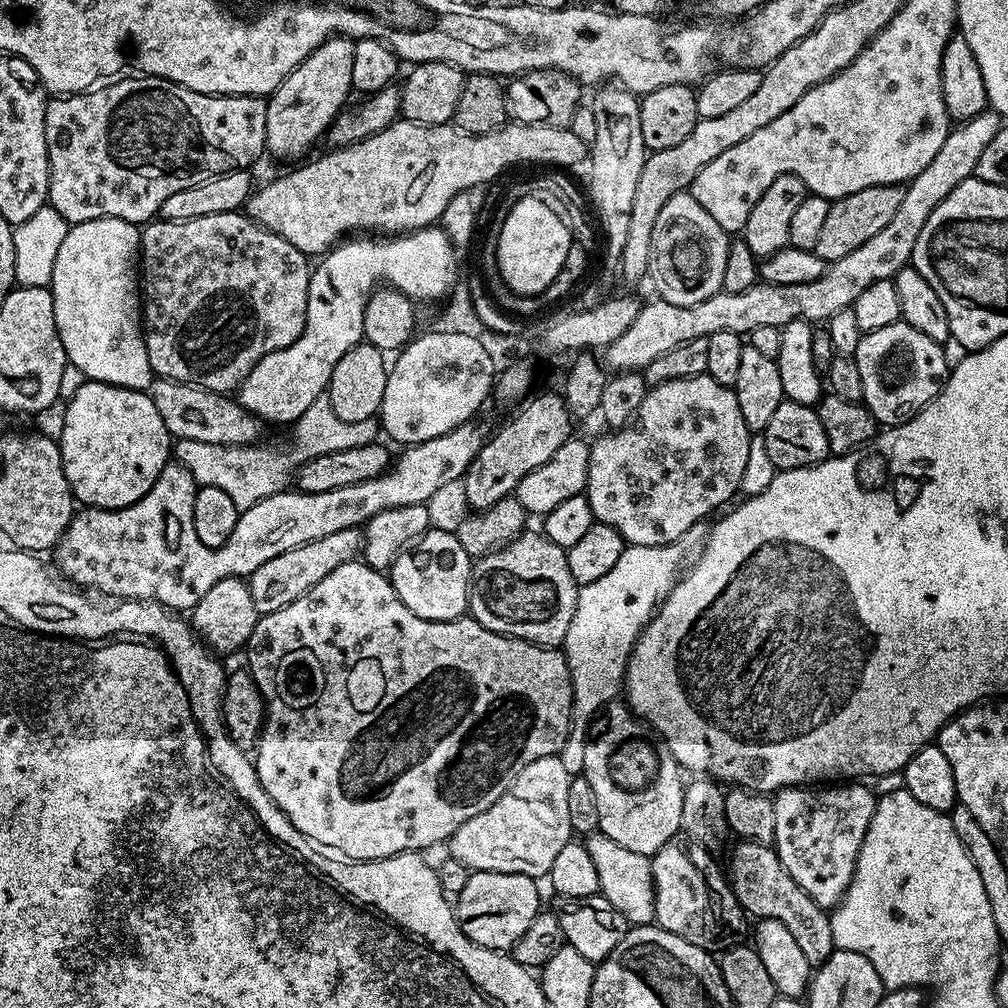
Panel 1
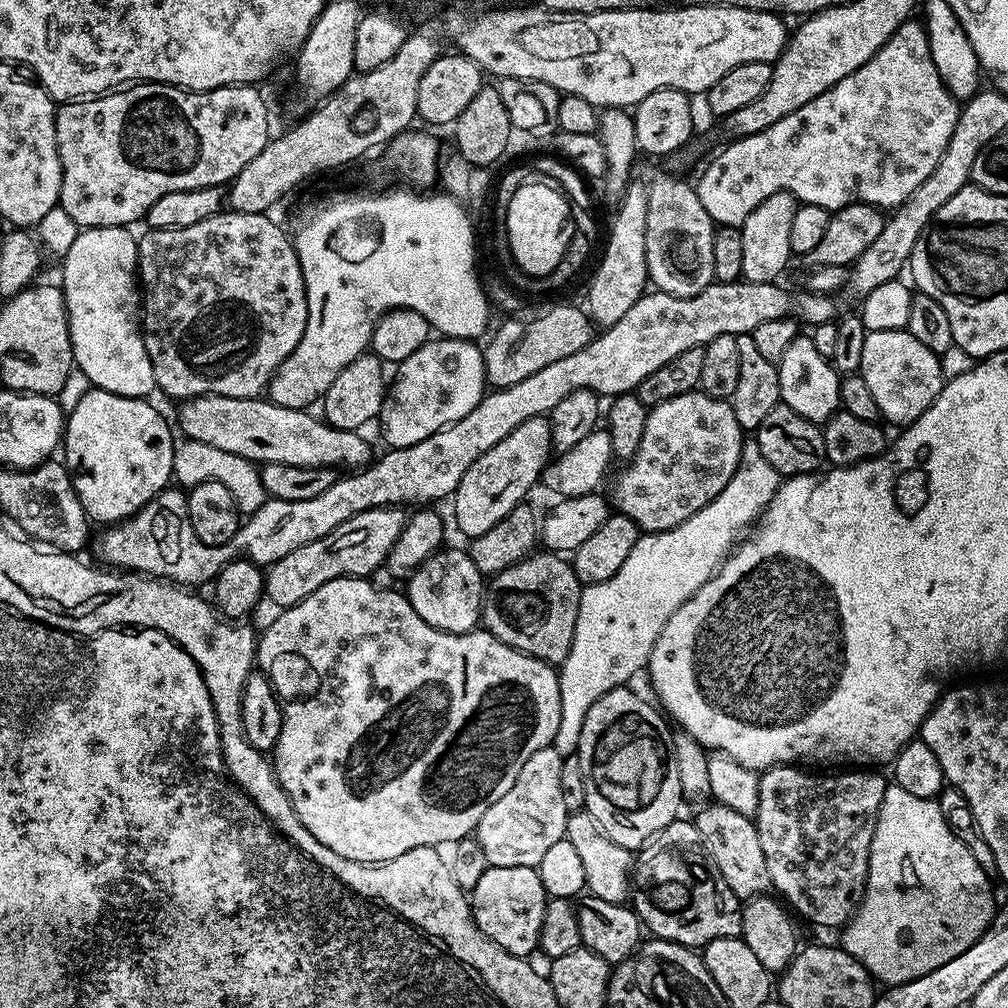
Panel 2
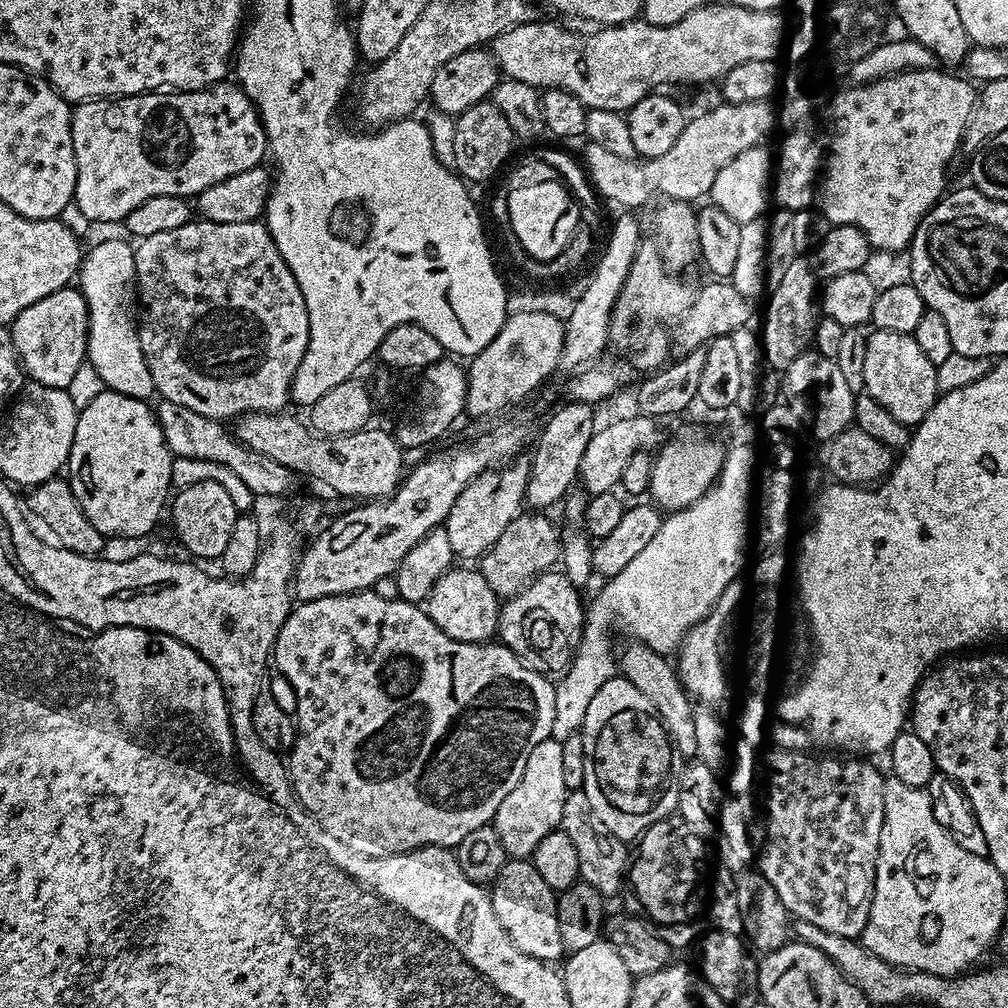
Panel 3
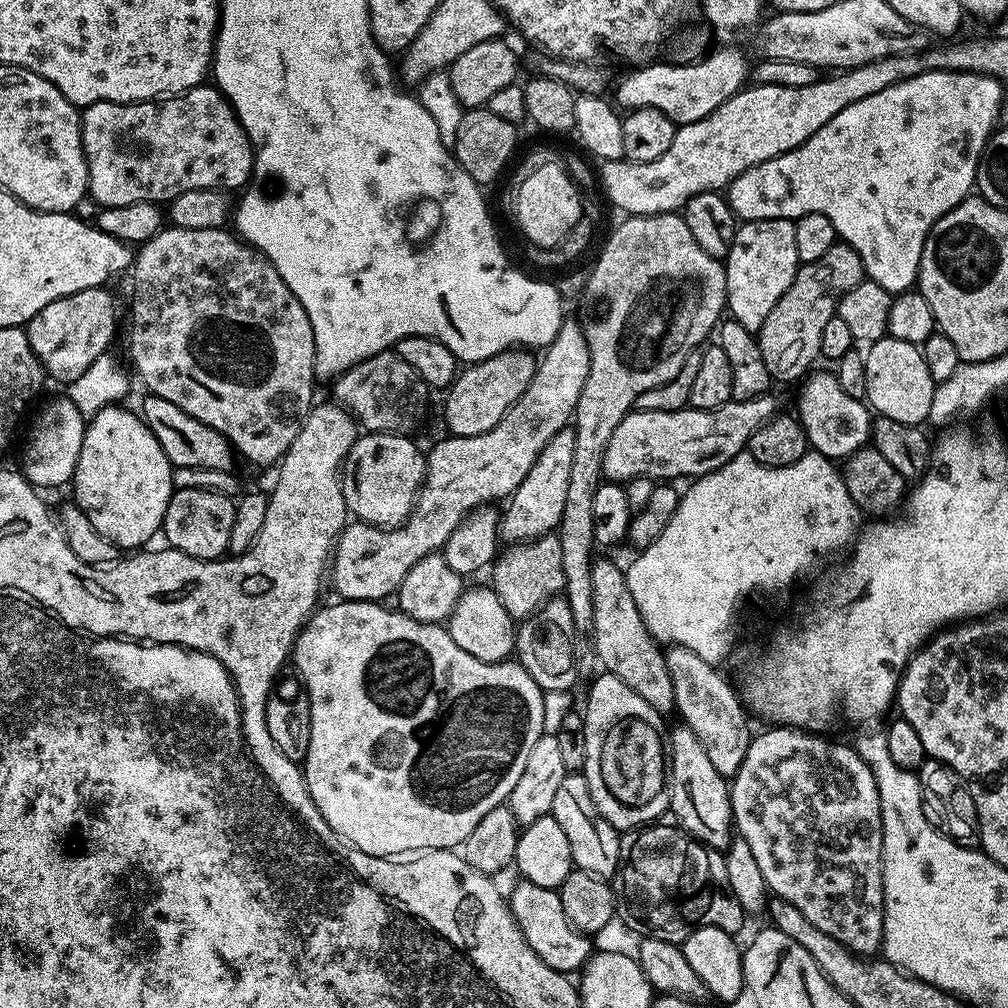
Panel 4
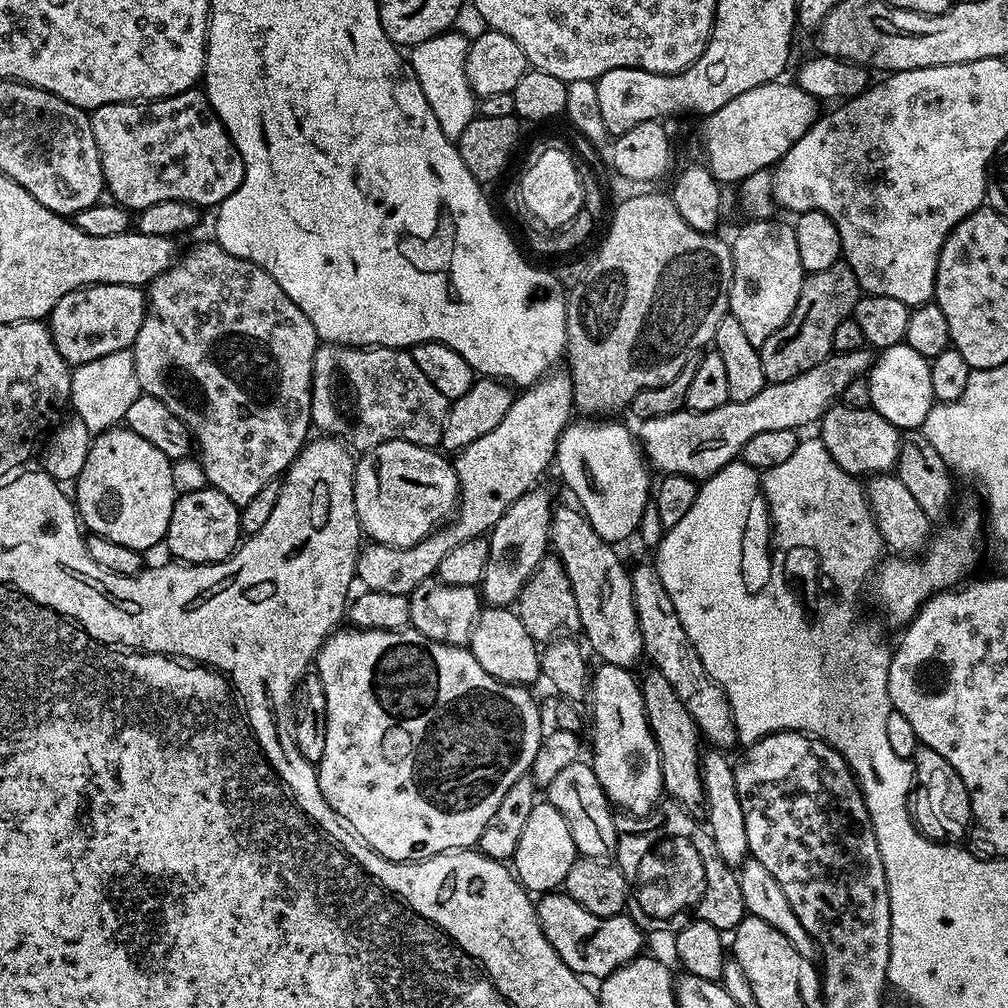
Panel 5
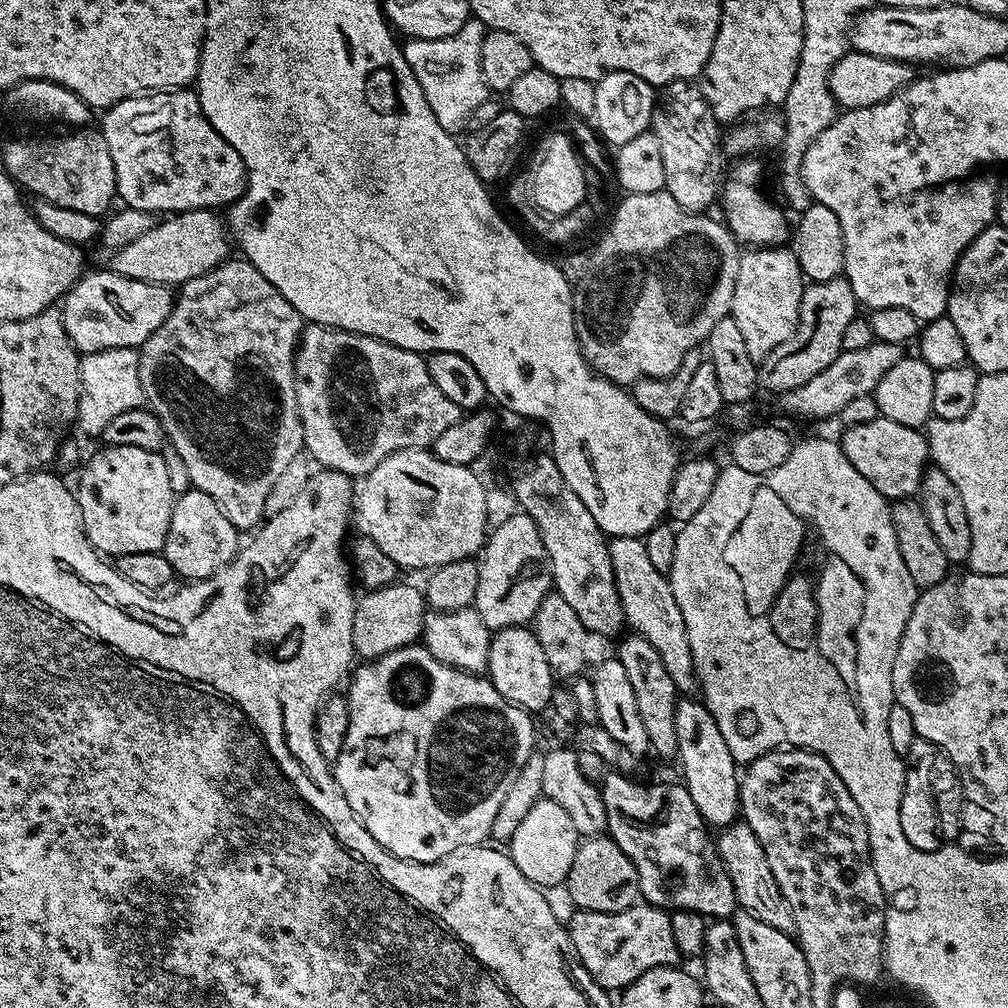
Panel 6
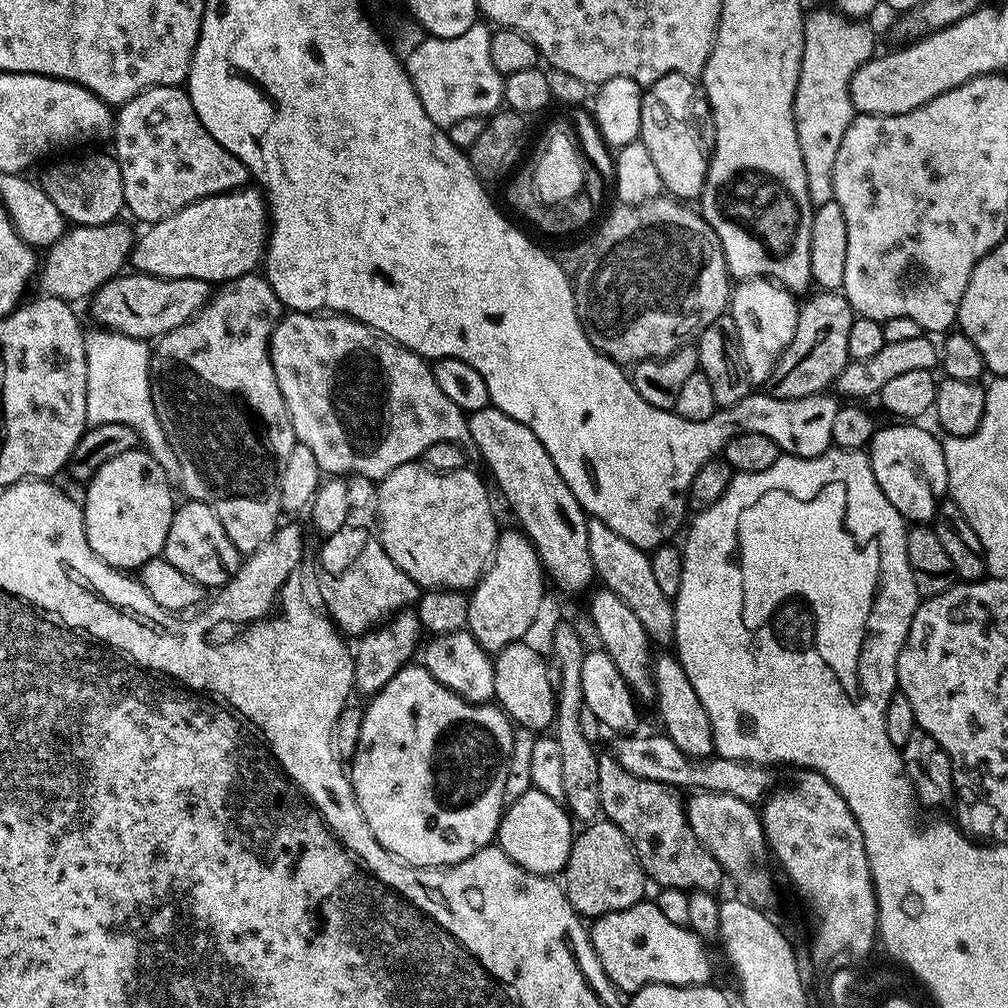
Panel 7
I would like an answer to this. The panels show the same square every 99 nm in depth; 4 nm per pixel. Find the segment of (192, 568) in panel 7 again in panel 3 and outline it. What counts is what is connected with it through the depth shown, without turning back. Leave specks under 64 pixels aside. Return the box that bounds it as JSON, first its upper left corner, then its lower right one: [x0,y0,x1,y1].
[170,481,238,561]

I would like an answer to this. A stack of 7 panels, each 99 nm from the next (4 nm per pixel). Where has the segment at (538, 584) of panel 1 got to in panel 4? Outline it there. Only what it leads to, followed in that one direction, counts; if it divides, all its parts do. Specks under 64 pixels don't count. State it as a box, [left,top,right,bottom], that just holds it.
[515,598,577,693]

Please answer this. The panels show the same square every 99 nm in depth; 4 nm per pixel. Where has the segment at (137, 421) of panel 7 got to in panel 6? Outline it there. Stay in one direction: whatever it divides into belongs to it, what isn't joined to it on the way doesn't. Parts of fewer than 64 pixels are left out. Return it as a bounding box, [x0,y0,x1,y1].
[76,348,145,437]

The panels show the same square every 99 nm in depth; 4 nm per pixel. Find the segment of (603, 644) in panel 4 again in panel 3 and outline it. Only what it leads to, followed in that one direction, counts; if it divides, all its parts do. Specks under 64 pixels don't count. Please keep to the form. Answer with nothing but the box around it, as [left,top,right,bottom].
[618,642,696,758]

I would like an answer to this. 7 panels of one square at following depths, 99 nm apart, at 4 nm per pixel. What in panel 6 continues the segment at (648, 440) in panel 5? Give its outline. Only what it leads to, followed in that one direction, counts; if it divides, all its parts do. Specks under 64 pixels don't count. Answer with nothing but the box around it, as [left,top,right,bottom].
[779,339,905,420]

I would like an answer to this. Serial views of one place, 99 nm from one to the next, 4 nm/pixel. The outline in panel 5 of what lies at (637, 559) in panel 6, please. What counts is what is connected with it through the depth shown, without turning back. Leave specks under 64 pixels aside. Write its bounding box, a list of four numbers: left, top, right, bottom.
[630,563,737,750]

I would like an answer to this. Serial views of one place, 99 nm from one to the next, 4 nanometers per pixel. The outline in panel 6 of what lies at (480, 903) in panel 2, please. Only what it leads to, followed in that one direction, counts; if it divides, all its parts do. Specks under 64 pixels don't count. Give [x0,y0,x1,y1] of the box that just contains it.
[566,902,682,990]

